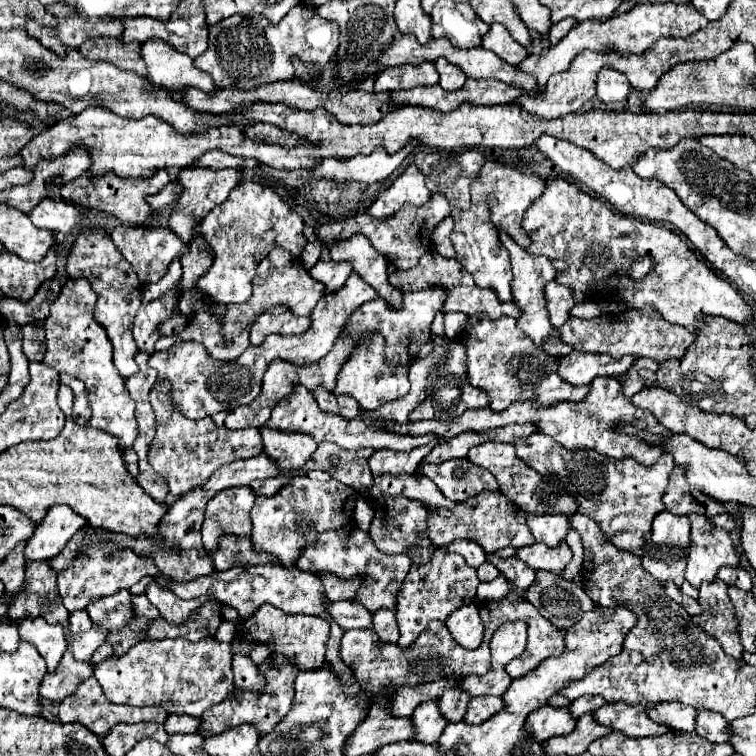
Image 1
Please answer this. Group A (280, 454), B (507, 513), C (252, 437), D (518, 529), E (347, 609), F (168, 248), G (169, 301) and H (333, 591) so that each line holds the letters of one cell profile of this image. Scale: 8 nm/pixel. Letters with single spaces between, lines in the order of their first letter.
A
B D
C
E
F
G
H

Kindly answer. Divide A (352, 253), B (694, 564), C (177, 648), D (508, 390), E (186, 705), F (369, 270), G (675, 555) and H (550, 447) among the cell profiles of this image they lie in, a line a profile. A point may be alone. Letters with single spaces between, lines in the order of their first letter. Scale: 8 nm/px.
A F
B
C E
D
G
H

